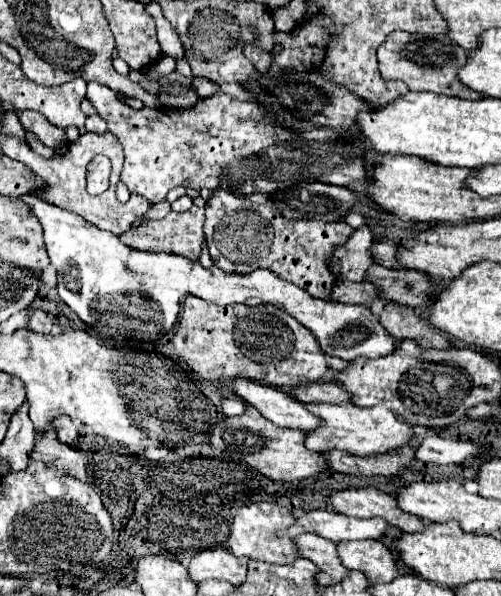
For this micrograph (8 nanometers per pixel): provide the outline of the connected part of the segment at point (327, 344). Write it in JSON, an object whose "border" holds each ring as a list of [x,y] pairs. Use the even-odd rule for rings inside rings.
{"border":[[[23,195],[21,201],[35,213],[43,227],[45,247],[57,269],[59,297],[95,331],[95,335],[125,341],[159,341],[175,327],[179,301],[189,291],[191,295],[221,305],[271,303],[307,325],[317,335],[321,349],[331,357],[343,357],[347,361],[357,357],[375,359],[387,357],[397,349],[397,341],[385,331],[369,307],[315,299],[301,287],[279,279],[267,269],[257,269],[249,275],[229,275],[217,267],[205,269],[201,263],[187,257],[135,251],[125,247],[117,235],[101,231],[83,217],[63,211],[35,195]],[[141,329],[147,329],[147,335],[139,335]]]}

